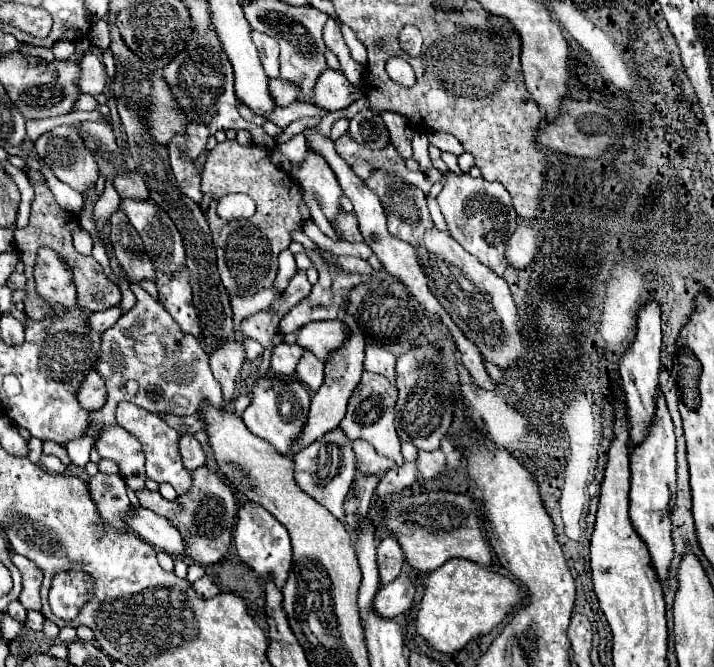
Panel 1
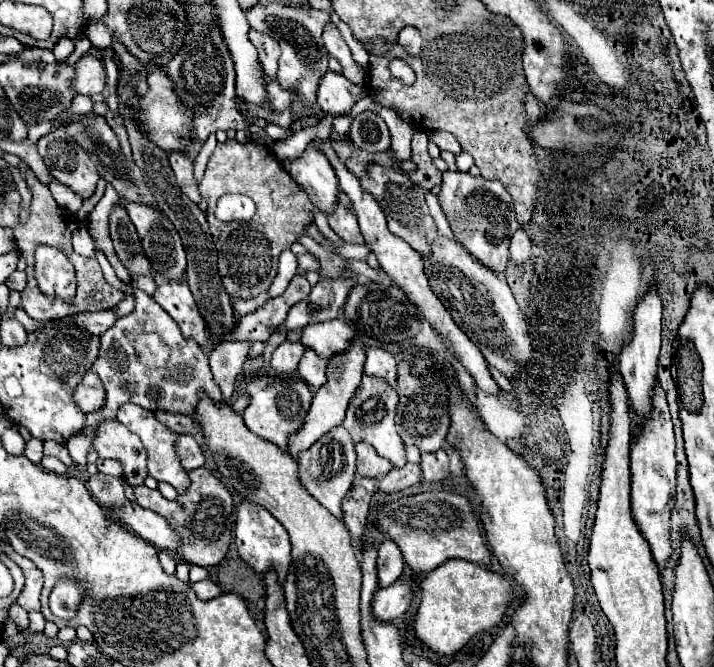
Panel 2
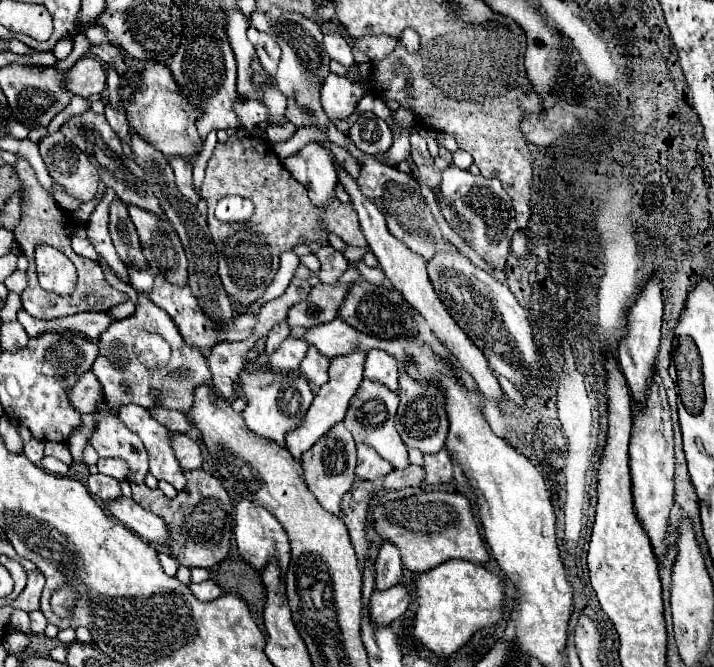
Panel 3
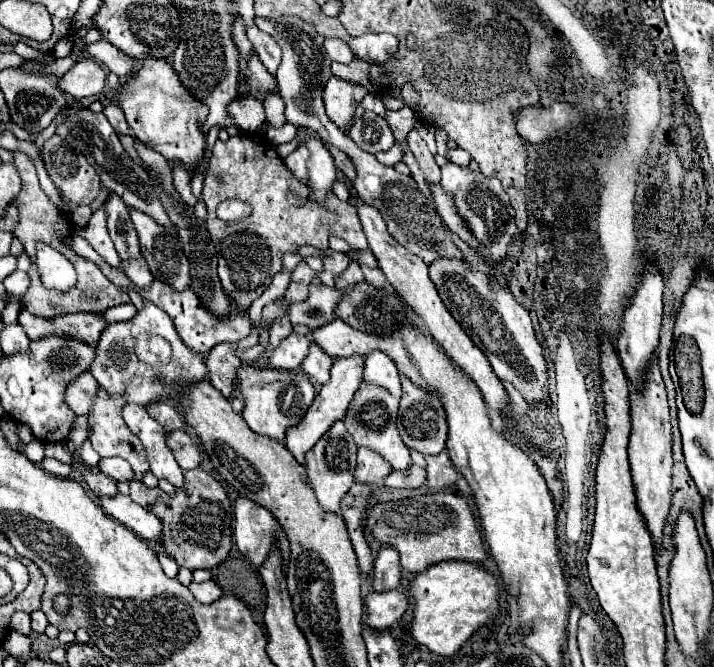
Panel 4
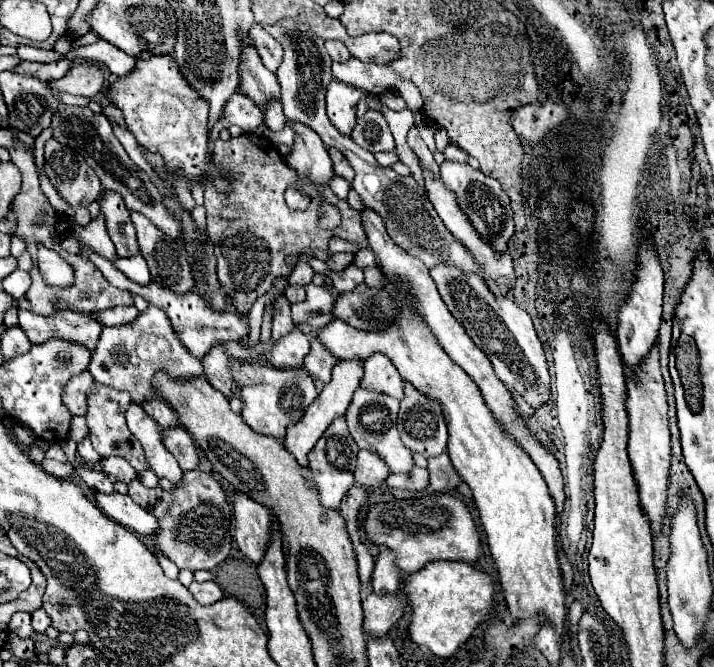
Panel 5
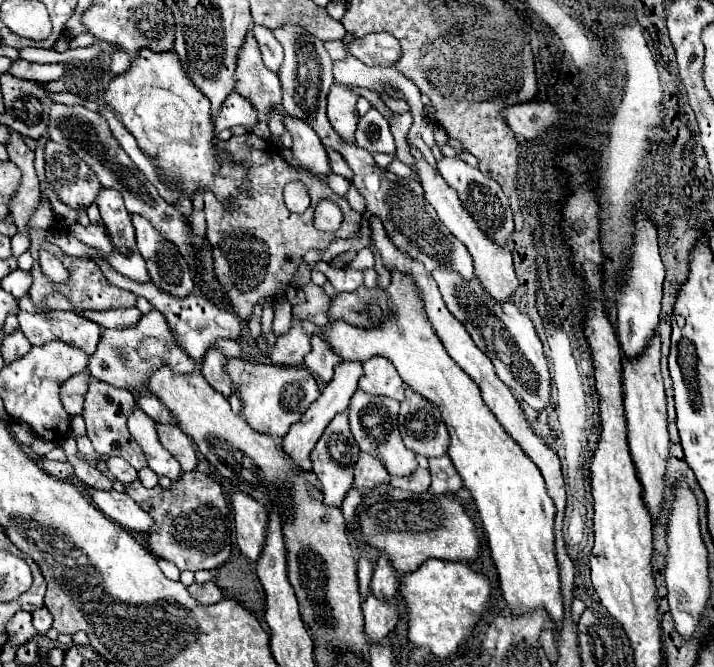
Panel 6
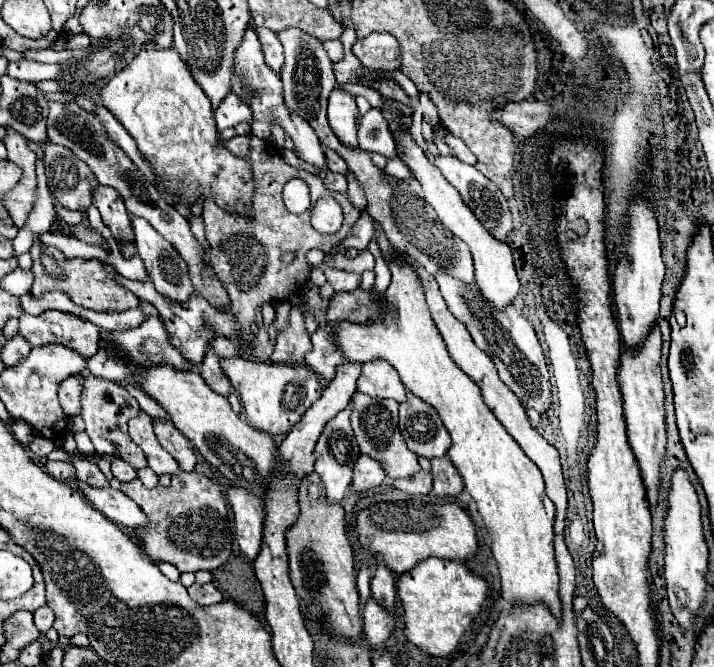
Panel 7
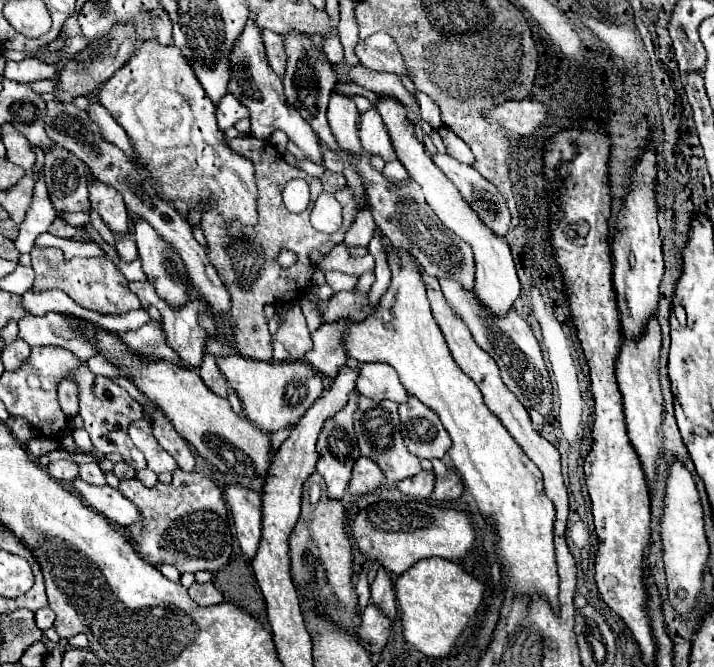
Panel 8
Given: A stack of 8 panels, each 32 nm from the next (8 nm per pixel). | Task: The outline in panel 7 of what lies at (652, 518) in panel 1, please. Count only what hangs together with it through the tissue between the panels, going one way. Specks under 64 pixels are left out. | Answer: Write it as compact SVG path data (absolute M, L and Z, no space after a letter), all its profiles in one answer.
M660 328L648 336L648 344L636 356L628 356L628 352L622 352L620 358L620 370L618 370L618 382L624 396L624 418L628 424L628 442L636 456L642 482L646 486L646 500L650 508L658 504L660 494L660 470L662 462L666 458L666 408L664 408L664 388L662 388L662 376L660 376Z

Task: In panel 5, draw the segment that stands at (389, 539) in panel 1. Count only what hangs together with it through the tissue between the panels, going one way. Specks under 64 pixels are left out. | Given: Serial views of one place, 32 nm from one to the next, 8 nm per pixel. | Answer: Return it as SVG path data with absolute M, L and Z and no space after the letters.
M382 548L372 574L372 590L376 594L384 594L396 592L398 586L400 586L400 568L396 566L396 554L388 548Z

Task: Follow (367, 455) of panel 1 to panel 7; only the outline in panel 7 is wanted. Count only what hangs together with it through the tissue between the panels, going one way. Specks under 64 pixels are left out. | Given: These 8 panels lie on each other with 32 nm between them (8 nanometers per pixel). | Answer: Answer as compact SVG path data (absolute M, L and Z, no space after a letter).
M360 454L356 464L354 464L354 480L352 480L350 490L364 492L364 490L376 488L376 486L380 486L384 482L384 478L386 478L386 472L380 466L380 462L366 456L366 454Z

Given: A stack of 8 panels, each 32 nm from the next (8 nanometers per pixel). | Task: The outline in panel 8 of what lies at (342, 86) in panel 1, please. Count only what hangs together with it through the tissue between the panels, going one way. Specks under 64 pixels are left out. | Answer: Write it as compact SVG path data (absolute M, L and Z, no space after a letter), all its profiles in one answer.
M332 92L328 104L328 124L338 144L348 152L362 152L358 142L358 120L360 112L354 100L346 94Z

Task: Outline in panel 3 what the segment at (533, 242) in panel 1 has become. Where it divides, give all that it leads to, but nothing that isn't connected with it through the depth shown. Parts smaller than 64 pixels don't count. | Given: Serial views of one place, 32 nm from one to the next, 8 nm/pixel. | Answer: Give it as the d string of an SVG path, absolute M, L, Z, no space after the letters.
M518 230L514 236L512 236L512 246L510 246L510 252L516 260L524 260L528 256L528 246L530 246L530 240L526 236L524 230Z

